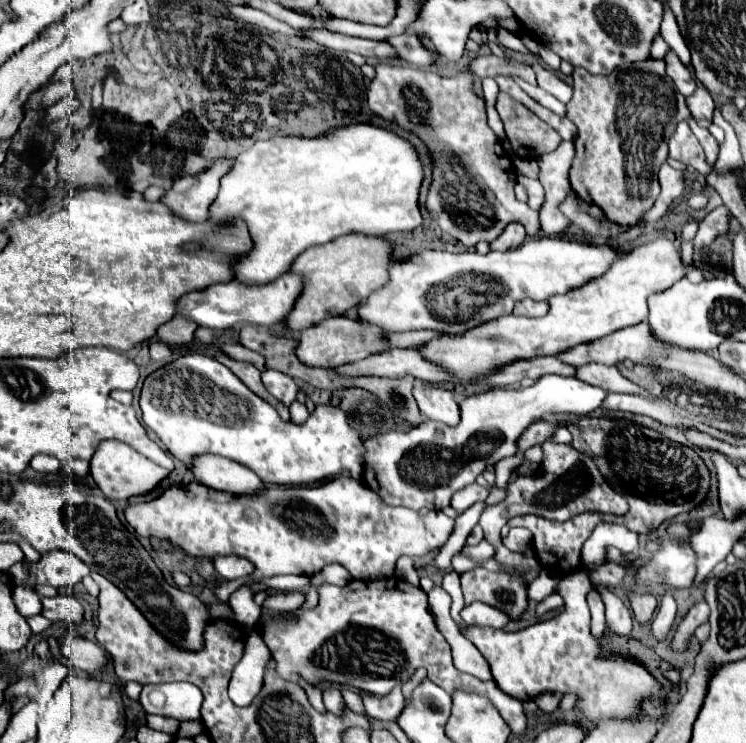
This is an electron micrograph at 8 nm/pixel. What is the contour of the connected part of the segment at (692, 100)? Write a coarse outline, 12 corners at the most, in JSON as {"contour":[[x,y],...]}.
{"contour":[[705,86],[687,98],[695,118],[713,120],[715,102]]}

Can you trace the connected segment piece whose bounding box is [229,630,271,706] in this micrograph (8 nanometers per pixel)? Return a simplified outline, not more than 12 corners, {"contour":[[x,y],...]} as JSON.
{"contour":[[257,630],[233,670],[229,698],[247,706],[259,694],[271,652]]}

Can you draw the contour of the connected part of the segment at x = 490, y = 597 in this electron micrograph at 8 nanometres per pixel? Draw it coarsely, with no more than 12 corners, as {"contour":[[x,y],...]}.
{"contour":[[461,574],[465,604],[485,602],[511,620],[529,606],[523,576]]}

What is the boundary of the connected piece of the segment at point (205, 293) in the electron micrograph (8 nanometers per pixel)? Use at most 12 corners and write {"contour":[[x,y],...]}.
{"contour":[[301,278],[263,286],[235,280],[189,292],[177,314],[229,330],[273,326],[297,296]]}

